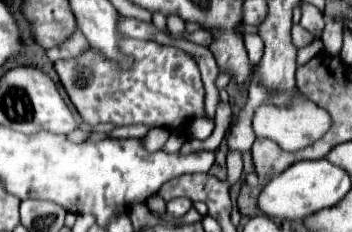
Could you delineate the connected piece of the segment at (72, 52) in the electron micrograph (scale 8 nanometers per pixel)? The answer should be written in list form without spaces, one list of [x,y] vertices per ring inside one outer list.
[[[74,30],[60,46],[46,50],[46,56],[54,62],[54,60],[64,60],[64,58],[72,58],[78,56],[80,52],[84,52],[84,48],[88,46],[88,40],[84,40],[84,34],[80,30]]]

